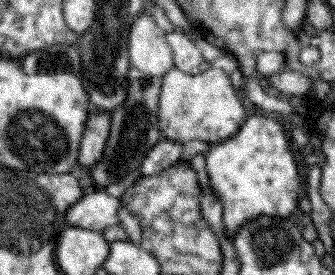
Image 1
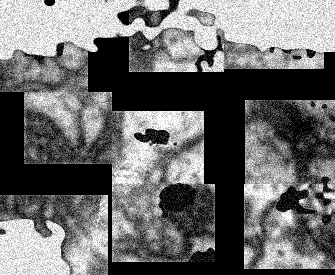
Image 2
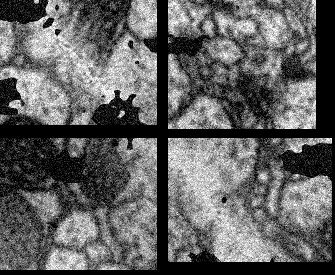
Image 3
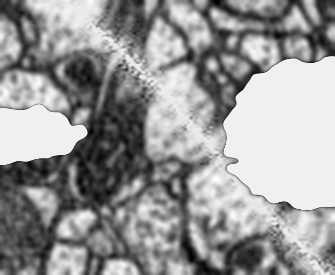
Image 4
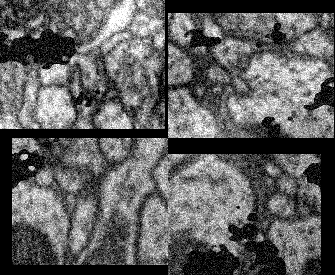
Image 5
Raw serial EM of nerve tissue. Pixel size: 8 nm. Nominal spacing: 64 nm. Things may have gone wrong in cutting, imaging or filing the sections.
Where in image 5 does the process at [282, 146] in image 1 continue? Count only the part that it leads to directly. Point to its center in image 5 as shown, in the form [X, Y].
[206, 215]

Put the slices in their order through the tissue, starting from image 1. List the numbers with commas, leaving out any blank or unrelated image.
1, 3, 4, 2, 5

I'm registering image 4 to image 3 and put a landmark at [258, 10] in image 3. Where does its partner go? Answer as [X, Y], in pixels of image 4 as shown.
[285, 31]

